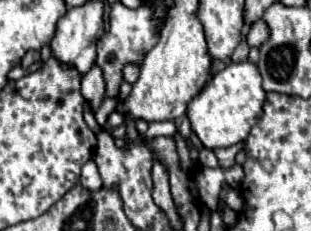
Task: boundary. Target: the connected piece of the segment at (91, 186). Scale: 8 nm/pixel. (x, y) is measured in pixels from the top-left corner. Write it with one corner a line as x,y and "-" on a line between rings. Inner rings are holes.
90,160
86,162
86,166
82,166
82,176
80,176
80,184
88,190
100,190
102,188
102,178
98,174
98,168
96,168
96,162

